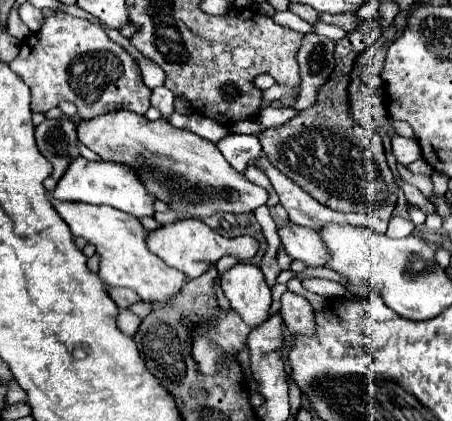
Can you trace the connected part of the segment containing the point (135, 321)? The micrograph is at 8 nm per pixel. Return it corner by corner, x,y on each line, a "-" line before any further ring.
120,310
120,314
118,314
118,328
122,328
122,332
126,332
126,334
130,334
130,336
136,334
140,322
142,322
142,320
140,320
136,314
128,312
128,310

